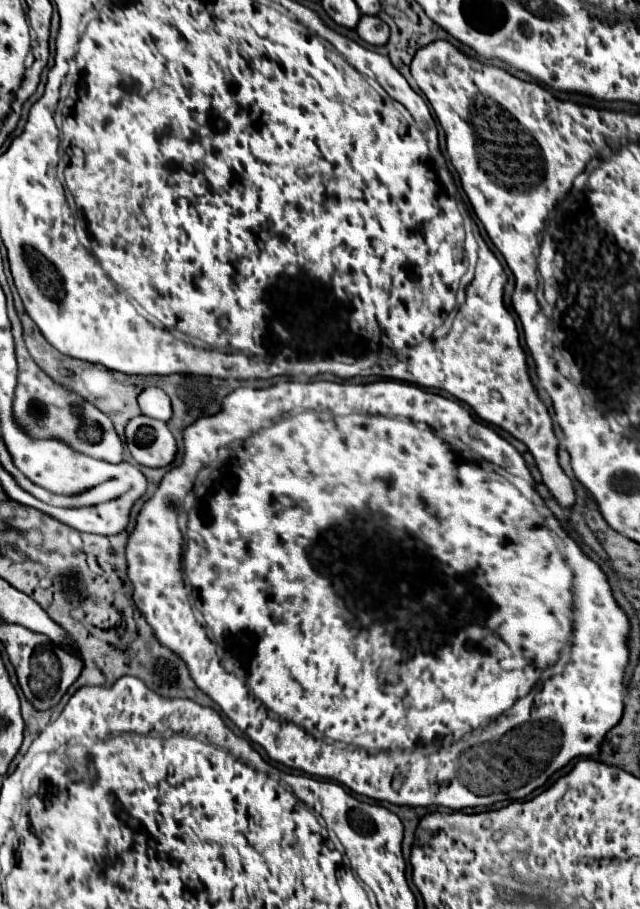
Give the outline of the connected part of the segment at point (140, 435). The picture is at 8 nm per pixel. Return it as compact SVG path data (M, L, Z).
M145 415L127 423L125 437L133 459L145 467L165 467L177 453L175 439L167 425Z

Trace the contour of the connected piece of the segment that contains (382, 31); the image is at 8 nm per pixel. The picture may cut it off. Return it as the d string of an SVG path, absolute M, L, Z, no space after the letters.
M363 15L357 23L357 33L369 45L385 45L389 39L389 27L375 15Z

